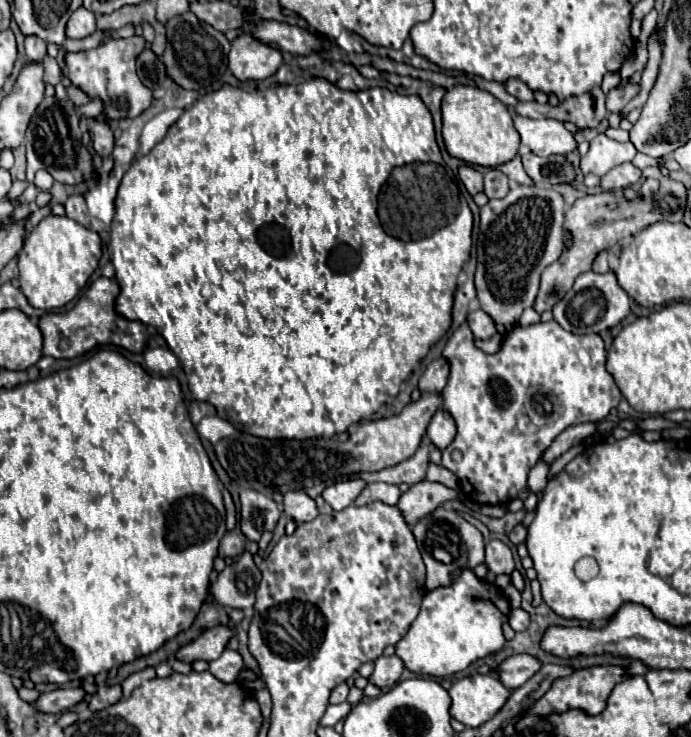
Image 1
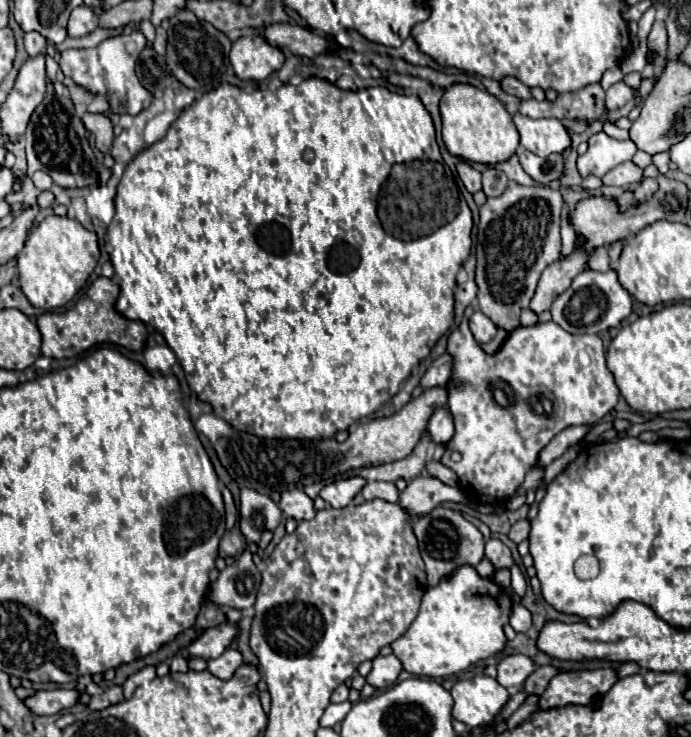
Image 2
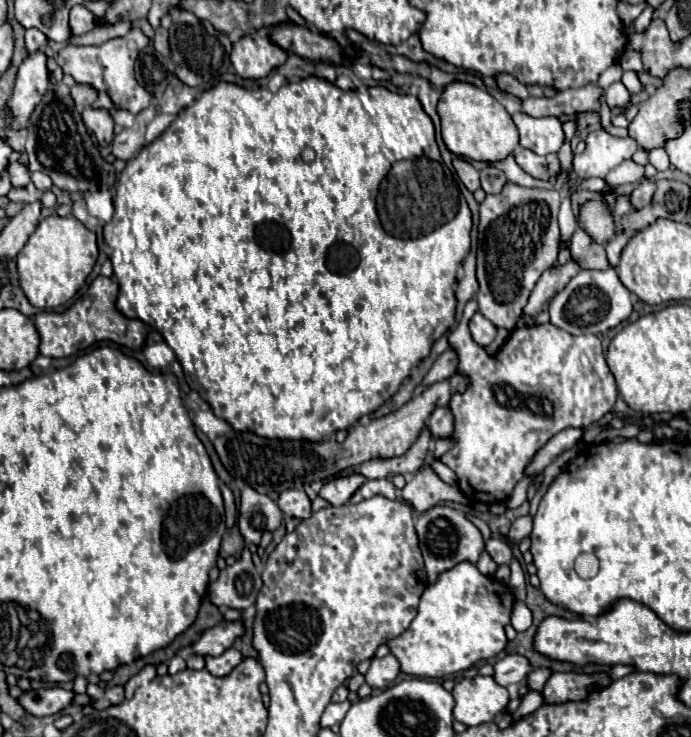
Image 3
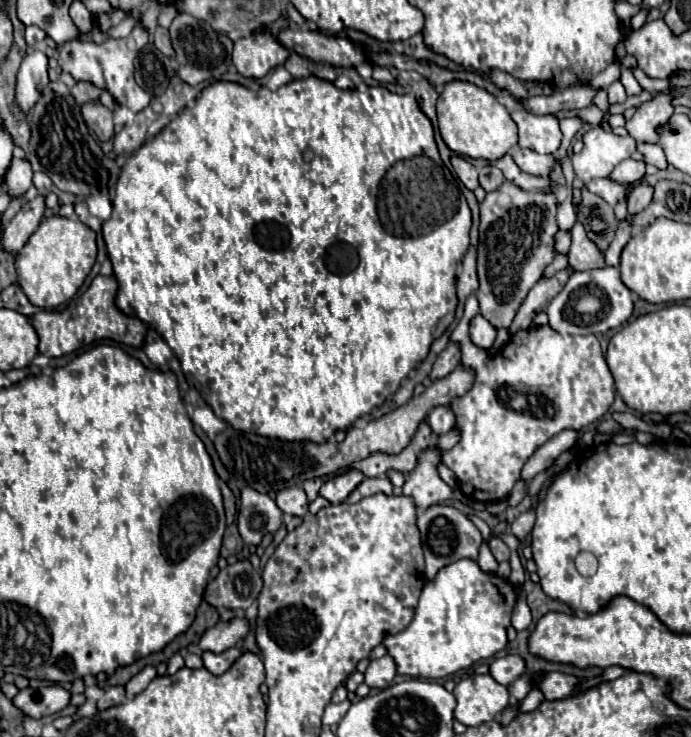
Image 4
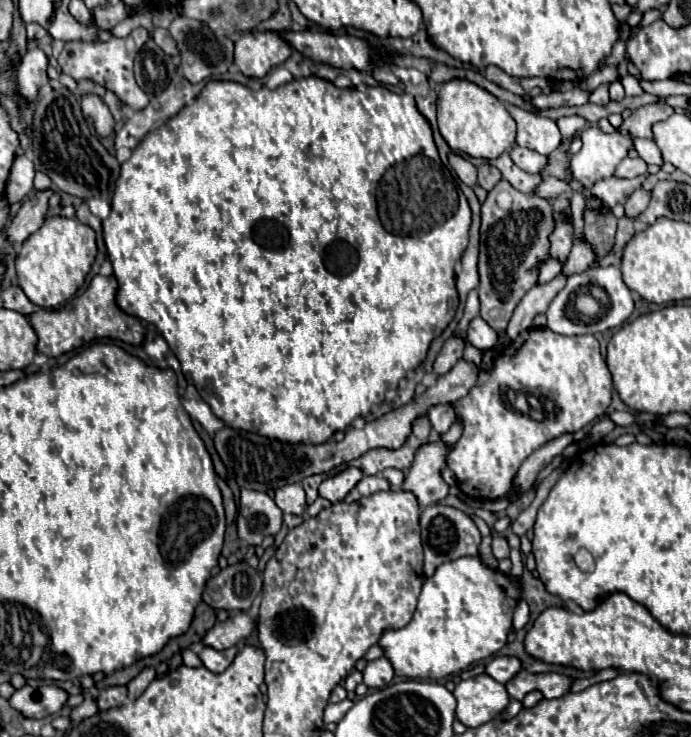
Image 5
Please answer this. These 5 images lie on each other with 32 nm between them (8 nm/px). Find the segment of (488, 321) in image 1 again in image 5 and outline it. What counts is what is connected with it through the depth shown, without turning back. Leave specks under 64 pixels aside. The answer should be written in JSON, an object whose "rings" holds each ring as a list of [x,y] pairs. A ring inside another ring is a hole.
{"rings":[[[478,316],[468,326],[468,342],[478,350],[492,350],[498,342],[498,334]]]}

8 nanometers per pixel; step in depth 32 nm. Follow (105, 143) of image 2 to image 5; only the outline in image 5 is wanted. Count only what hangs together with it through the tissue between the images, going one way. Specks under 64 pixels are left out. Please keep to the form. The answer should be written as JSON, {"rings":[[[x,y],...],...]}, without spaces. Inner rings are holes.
{"rings":[[[84,94],[80,98],[80,104],[82,104],[82,112],[84,112],[84,118],[88,122],[92,122],[92,126],[96,128],[96,132],[104,138],[112,132],[114,128],[114,118],[112,118],[112,112],[108,110],[108,106],[104,104],[104,100],[96,94]]]}

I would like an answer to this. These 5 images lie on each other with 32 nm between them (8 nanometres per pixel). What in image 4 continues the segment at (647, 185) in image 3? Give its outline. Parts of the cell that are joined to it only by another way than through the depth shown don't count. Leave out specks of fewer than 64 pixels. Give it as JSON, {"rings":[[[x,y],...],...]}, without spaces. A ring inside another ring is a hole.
{"rings":[[[644,182],[638,184],[630,194],[628,194],[628,214],[634,216],[636,212],[642,212],[652,200],[652,188],[646,186]]]}

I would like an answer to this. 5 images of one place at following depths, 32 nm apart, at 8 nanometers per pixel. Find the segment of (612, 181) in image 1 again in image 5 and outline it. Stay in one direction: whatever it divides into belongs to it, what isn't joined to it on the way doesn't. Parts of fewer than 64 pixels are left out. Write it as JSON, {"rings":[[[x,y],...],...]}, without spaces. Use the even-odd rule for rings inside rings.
{"rings":[[[624,158],[618,172],[622,178],[636,178],[640,174],[646,174],[648,164],[642,158]]]}

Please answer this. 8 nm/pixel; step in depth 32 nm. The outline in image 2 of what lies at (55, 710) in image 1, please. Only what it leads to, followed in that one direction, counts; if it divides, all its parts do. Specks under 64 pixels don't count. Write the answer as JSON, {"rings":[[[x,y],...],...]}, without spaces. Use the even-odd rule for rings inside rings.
{"rings":[[[56,688],[56,690],[38,690],[36,694],[24,698],[24,704],[30,708],[32,714],[48,716],[48,714],[58,714],[58,712],[74,706],[76,700],[78,700],[76,690]]]}

